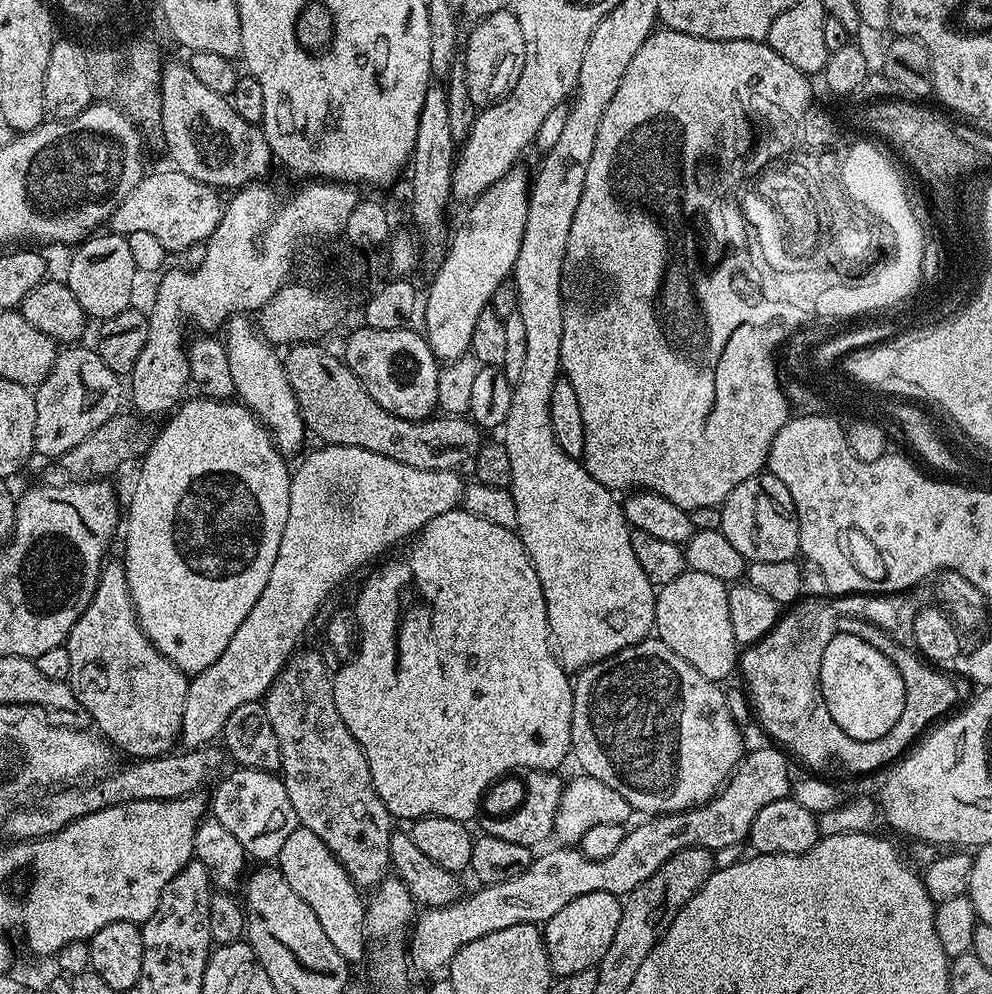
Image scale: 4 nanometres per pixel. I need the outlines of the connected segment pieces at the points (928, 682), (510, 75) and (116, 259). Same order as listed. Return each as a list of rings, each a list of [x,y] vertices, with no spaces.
[[[913,655],[906,657],[904,661],[901,659],[898,664],[904,683],[904,705],[902,706],[904,720],[898,718],[898,722],[890,726],[890,730],[881,740],[865,740],[868,748],[860,748],[859,740],[856,743],[856,755],[852,755],[852,760],[846,762],[848,768],[868,768],[872,774],[879,773],[880,767],[883,769],[899,760],[916,743],[925,729],[935,725],[941,718],[947,717],[957,707],[955,682],[946,673],[939,672],[941,669],[929,663],[924,656]]]
[[[505,10],[492,13],[477,23],[472,37],[462,52],[465,74],[468,76],[470,97],[477,106],[497,104],[514,90],[522,74],[526,50],[522,42],[522,26],[515,11]]]
[[[105,231],[105,236],[93,234],[75,249],[72,261],[68,264],[66,283],[73,291],[74,297],[82,306],[88,318],[103,322],[114,318],[114,314],[122,314],[133,303],[132,287],[136,284],[138,273],[134,266],[134,258],[130,255],[130,242],[126,236],[118,236],[115,232]]]

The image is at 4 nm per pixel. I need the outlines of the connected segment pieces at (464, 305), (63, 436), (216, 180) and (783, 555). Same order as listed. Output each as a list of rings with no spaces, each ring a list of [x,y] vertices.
[[[517,166],[507,172],[494,186],[490,186],[484,195],[477,197],[471,203],[468,217],[460,229],[453,231],[450,243],[447,245],[444,259],[439,261],[436,277],[428,288],[428,297],[422,300],[422,316],[424,312],[423,335],[431,346],[437,361],[451,362],[459,360],[471,349],[471,335],[474,324],[484,308],[492,303],[492,295],[501,283],[512,275],[512,268],[518,258],[518,250],[522,246],[522,234],[526,230],[526,216],[528,214],[528,194],[530,191],[530,176]]]
[[[68,346],[57,351],[56,361],[46,378],[35,389],[34,446],[39,455],[62,458],[82,442],[102,422],[110,422],[122,408],[121,377],[96,353],[95,347]]]
[[[183,60],[165,61],[161,75],[161,118],[158,123],[166,150],[177,171],[186,174],[195,181],[210,185],[217,190],[238,190],[251,183],[263,181],[274,165],[274,157],[263,129],[241,118],[234,110],[231,101],[209,90],[190,70]]]
[[[767,470],[734,486],[720,508],[719,531],[748,562],[796,560],[800,552],[800,519],[796,517],[790,490]]]

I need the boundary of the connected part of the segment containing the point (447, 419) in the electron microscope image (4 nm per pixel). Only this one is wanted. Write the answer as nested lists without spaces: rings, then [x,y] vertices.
[[[298,342],[284,356],[287,380],[298,398],[304,425],[311,435],[316,434],[327,444],[366,448],[415,469],[453,471],[476,456],[484,437],[471,419],[447,414],[431,416],[427,420],[396,416],[374,400],[341,357],[335,357],[322,347],[316,342]]]

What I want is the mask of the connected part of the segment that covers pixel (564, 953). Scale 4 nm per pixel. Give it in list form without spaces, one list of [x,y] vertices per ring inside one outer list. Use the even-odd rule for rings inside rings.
[[[605,892],[582,894],[582,898],[574,898],[567,906],[562,906],[554,918],[543,925],[544,945],[550,958],[550,966],[557,977],[578,974],[578,970],[595,968],[602,954],[610,950],[610,942],[614,942],[614,930],[618,930],[621,897]]]

